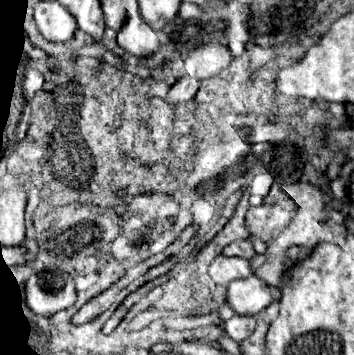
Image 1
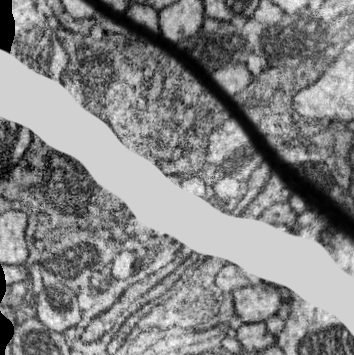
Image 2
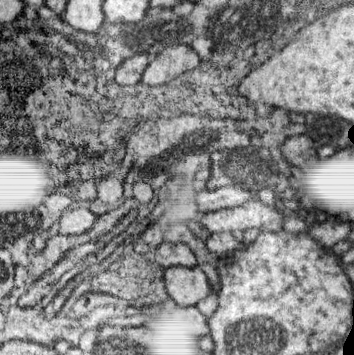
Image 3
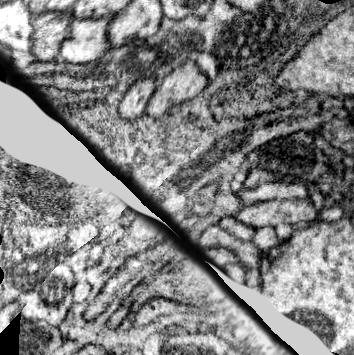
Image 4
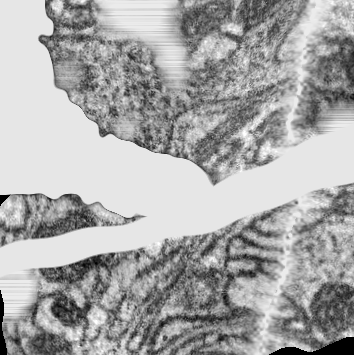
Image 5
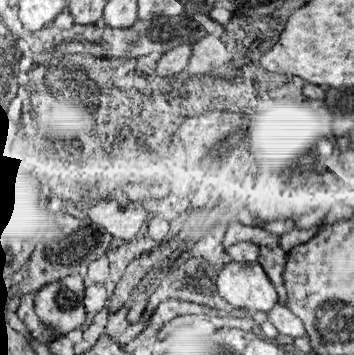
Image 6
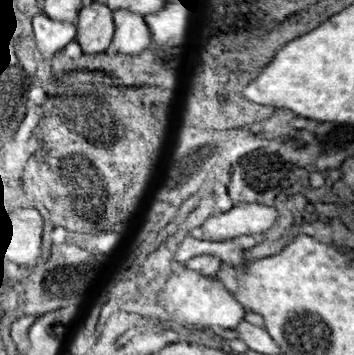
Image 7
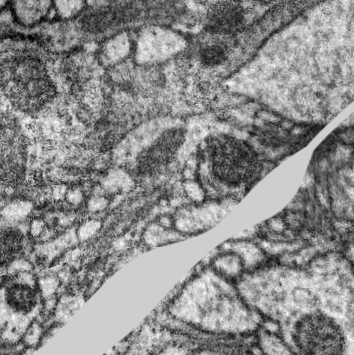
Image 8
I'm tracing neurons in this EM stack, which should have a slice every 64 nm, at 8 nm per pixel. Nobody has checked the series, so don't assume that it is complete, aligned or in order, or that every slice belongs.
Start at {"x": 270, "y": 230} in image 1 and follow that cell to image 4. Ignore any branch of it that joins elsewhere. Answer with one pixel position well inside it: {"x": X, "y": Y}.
{"x": 264, "y": 192}

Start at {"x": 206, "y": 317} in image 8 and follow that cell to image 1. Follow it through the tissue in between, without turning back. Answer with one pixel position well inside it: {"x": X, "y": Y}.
{"x": 248, "y": 295}

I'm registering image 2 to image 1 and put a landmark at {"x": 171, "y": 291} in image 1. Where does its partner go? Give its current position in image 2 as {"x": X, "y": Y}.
{"x": 174, "y": 309}

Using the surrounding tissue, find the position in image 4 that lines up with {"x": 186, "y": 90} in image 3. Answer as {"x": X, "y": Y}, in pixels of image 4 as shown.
{"x": 188, "y": 123}

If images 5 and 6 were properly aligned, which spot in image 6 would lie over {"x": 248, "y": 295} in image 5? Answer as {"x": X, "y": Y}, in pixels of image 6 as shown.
{"x": 248, "y": 285}

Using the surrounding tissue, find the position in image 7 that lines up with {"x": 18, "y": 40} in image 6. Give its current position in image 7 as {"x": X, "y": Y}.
{"x": 29, "y": 70}

